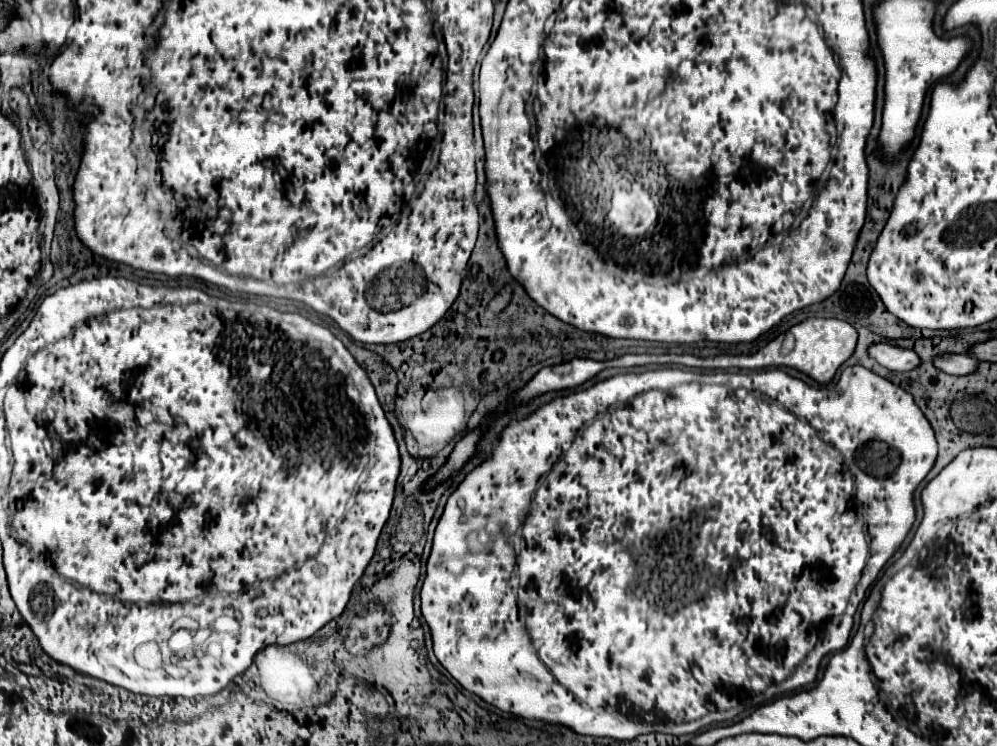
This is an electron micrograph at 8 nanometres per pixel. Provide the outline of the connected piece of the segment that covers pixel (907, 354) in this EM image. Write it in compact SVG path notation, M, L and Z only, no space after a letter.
M873 343L867 349L869 357L875 359L879 365L887 367L889 371L911 371L921 363L913 349L889 345L889 343Z

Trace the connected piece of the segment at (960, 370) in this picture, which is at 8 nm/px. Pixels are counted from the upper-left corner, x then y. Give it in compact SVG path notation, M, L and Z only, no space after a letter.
M945 353L945 355L937 355L933 359L933 365L947 375L967 375L967 373L971 373L971 369L977 367L977 361L971 361L969 355Z

